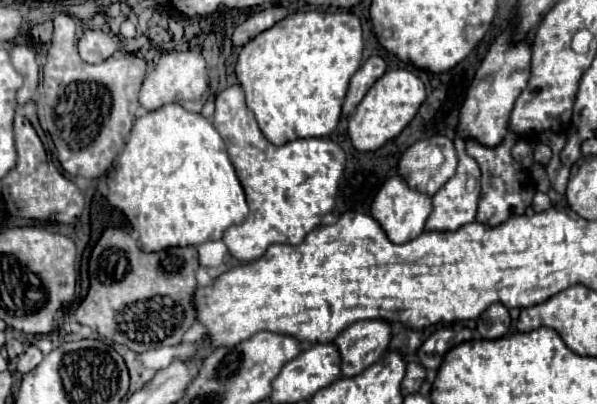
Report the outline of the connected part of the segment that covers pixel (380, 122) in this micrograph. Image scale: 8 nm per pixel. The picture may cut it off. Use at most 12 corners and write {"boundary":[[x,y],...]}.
{"boundary":[[387,70],[349,116],[357,150],[395,138],[425,100],[409,70]]}

